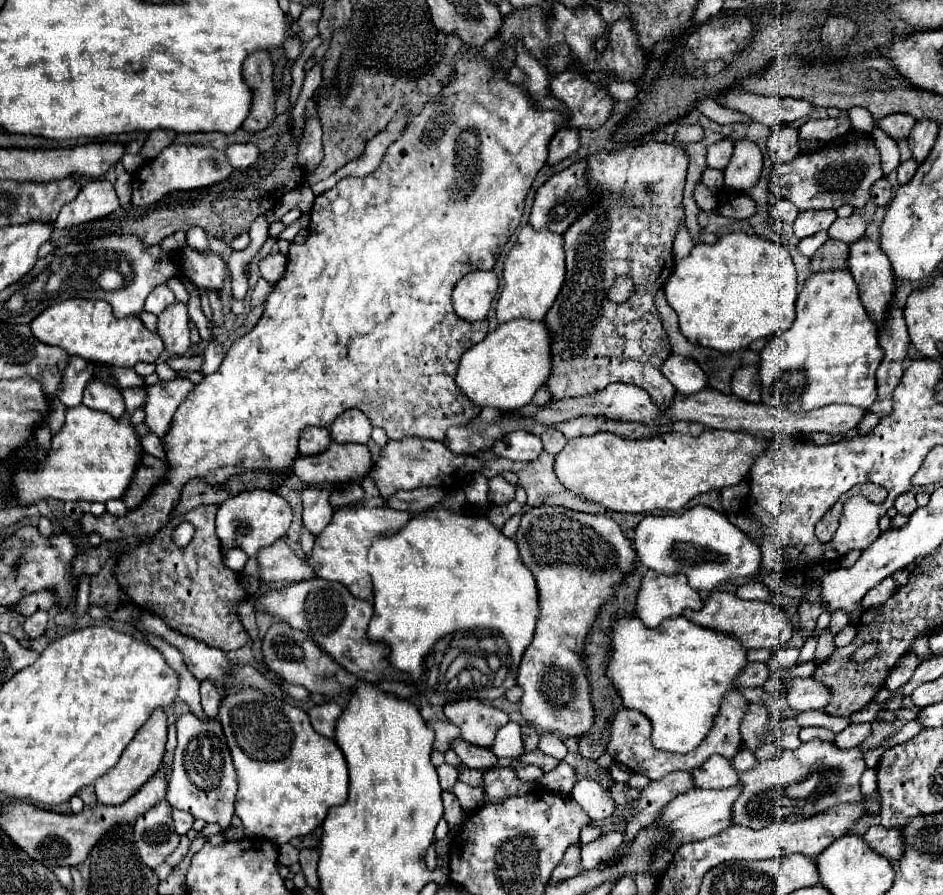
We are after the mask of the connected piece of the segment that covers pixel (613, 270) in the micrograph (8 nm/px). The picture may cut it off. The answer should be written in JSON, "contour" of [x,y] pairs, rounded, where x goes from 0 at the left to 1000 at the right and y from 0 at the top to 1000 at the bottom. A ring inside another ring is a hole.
{"contour":[[[690,158],[678,164],[663,164],[622,175],[620,202],[625,202],[622,207],[633,220],[597,260],[601,307],[595,327],[576,356],[584,377],[584,419],[578,428],[584,448],[631,441],[646,428],[659,426],[684,435],[701,459],[709,457],[714,450],[718,435],[701,417],[701,408],[712,397],[712,383],[695,343],[695,327],[707,316],[707,309],[714,303],[712,274],[718,251],[726,242],[722,229],[726,196],[729,173],[724,164],[707,160]],[[656,309],[669,309],[673,316],[669,332],[661,339],[652,339],[644,332],[644,323],[648,323]]]}

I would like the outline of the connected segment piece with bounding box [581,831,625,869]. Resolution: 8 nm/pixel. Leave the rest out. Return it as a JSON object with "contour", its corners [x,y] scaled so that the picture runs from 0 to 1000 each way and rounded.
{"contour":[[[648,928],[622,944],[616,944],[616,958],[618,958],[618,969],[620,971],[629,971],[631,969],[631,960],[633,962],[642,962],[642,958],[650,958],[650,951],[656,949],[659,940],[661,940],[661,928]]]}

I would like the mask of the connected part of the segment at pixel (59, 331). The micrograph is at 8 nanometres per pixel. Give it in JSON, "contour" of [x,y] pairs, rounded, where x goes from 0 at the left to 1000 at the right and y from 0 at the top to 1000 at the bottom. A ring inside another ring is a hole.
{"contour":[[[71,334],[50,343],[33,359],[33,370],[43,383],[60,385],[73,397],[120,410],[141,410],[147,403],[164,406],[173,392],[173,381],[160,372],[147,354],[124,356],[116,339],[99,334]]]}

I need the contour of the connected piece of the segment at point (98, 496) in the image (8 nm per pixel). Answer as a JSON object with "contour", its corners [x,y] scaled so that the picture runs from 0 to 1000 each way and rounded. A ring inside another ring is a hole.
{"contour":[[[75,455],[69,459],[67,479],[56,486],[54,504],[48,517],[39,524],[18,522],[14,533],[16,551],[22,564],[33,564],[46,555],[65,560],[116,560],[130,558],[145,520],[150,517],[150,493],[139,475],[137,461],[122,468],[116,461],[92,459],[90,455]]]}

